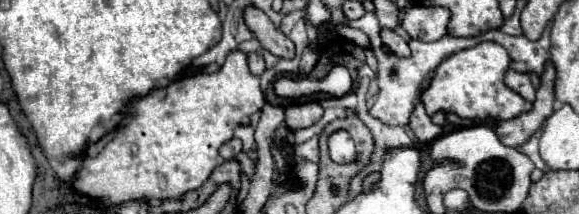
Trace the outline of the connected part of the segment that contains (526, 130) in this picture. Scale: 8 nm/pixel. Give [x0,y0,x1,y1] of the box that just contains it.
[493,62,555,148]

